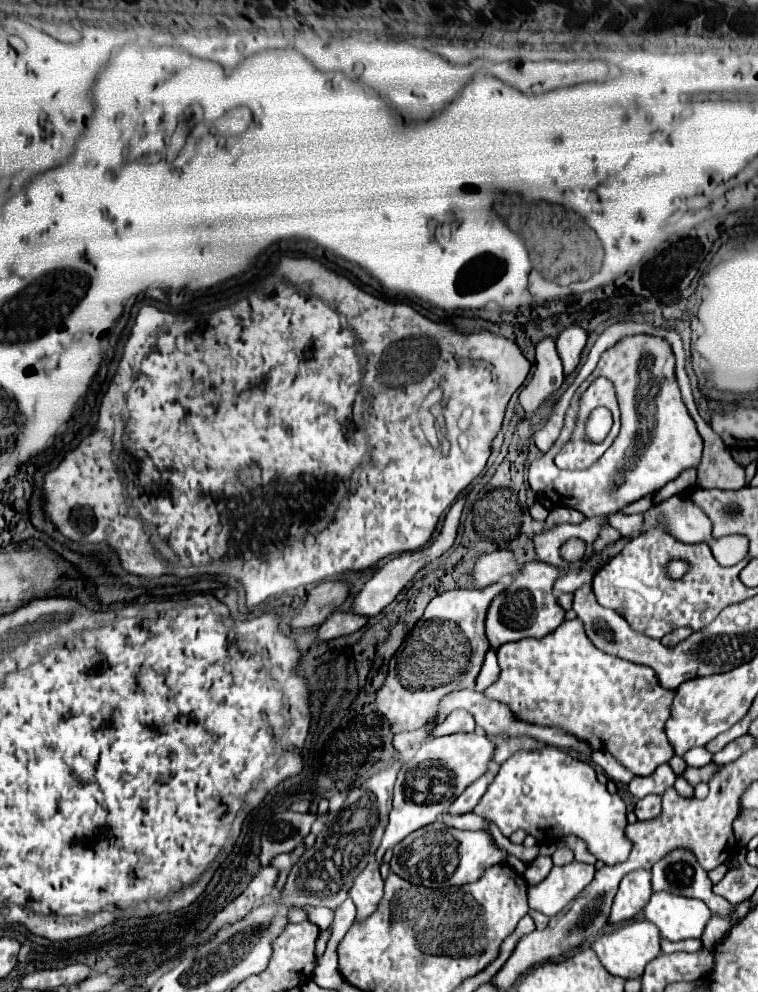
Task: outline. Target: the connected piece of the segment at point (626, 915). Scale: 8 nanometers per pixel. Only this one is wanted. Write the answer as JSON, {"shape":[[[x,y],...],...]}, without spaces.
{"shape":[[[635,870],[627,874],[619,884],[609,924],[633,920],[645,908],[649,898],[651,898],[651,872]]]}

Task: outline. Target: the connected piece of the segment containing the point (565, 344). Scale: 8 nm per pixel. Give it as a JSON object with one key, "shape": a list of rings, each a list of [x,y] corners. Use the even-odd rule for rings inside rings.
{"shape":[[[569,326],[559,334],[557,352],[563,362],[565,376],[569,376],[577,368],[577,364],[581,360],[581,352],[585,348],[585,342],[587,342],[587,332],[579,326]]]}

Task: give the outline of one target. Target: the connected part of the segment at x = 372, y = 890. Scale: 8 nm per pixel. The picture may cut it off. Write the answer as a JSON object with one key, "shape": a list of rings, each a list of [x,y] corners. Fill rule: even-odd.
{"shape":[[[377,862],[367,864],[367,868],[361,872],[361,876],[357,876],[349,894],[357,906],[355,922],[369,918],[377,910],[379,900],[383,898],[383,880],[381,880]]]}

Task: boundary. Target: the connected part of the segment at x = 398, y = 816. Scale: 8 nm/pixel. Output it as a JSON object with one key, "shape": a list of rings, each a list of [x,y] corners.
{"shape":[[[399,776],[397,786],[395,786],[393,810],[389,816],[389,826],[387,826],[381,844],[375,852],[375,859],[380,864],[389,848],[399,844],[411,832],[439,820],[439,816],[451,802],[451,800],[441,800],[441,802],[427,804],[427,802],[417,802],[417,800],[409,800],[409,798],[411,796],[405,794],[405,780],[403,780],[403,776]]]}

